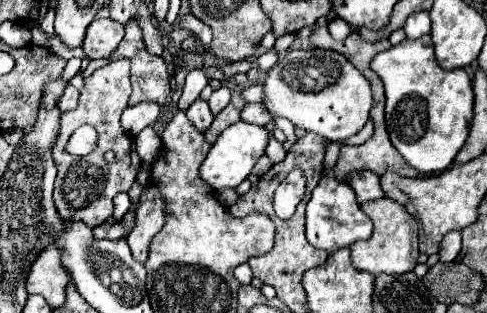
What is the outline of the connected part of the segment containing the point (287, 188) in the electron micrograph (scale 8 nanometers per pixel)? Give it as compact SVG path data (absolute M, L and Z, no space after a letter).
M293 170L285 182L275 190L275 198L273 198L273 206L275 206L275 214L279 218L291 218L297 204L303 200L305 194L305 174L301 174L301 170Z

